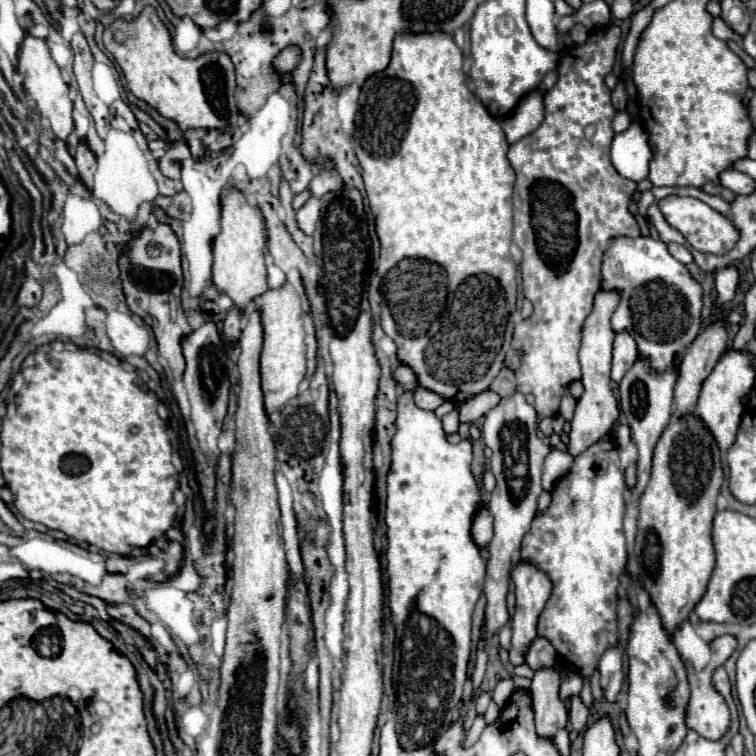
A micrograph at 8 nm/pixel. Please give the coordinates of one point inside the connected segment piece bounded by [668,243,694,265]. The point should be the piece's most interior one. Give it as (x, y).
(679, 252)

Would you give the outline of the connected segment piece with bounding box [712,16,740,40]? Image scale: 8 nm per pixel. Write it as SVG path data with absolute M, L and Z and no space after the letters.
M716 16L712 22L712 32L716 38L720 38L720 40L730 40L730 38L734 38L734 40L738 40L740 36L738 34L734 34L730 28L726 24L724 24L724 20L720 18L720 16Z

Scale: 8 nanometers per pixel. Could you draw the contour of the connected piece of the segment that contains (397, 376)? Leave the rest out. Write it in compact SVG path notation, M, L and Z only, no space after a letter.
M404 364L394 370L394 380L396 380L404 390L416 388L416 376L414 376L414 372L412 372L408 366L404 366Z

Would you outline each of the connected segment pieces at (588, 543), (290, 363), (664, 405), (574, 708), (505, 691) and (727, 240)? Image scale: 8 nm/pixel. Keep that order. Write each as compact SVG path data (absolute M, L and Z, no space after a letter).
M602 438L592 444L586 452L574 458L574 464L566 476L558 480L552 490L550 508L534 518L530 532L522 540L520 556L548 574L554 584L552 596L540 614L538 634L546 636L556 652L566 660L566 664L582 676L590 676L598 664L602 652L618 644L618 622L616 622L616 602L618 602L618 576L626 566L626 538L622 530L622 518L626 512L624 504L624 472L620 470L618 450L610 438Z
M288 282L278 290L264 292L254 300L254 304L262 314L262 326L264 326L264 348L260 356L264 406L266 406L266 414L272 414L274 410L282 410L286 402L298 394L298 386L306 374L304 310L300 306L298 294Z
M638 360L622 378L620 386L620 408L628 420L628 426L632 430L632 440L638 448L638 480L632 488L632 500L636 502L640 494L644 492L648 478L650 478L650 466L652 466L652 450L654 442L658 440L658 434L662 434L662 426L670 422L672 416L672 404L674 404L674 384L676 384L676 368L672 366L666 370L666 374L650 374L646 370L646 362Z
M572 696L570 698L570 722L572 722L572 732L569 732L569 739L572 742L576 738L576 734L586 726L590 712L588 706L582 702L580 696Z
M504 678L504 680L500 680L500 682L496 684L496 688L494 688L494 692L492 692L492 700L502 708L502 706L506 704L506 700L510 698L512 692L514 692L514 682L512 682L512 678Z
M666 196L664 200L660 200L658 206L660 206L664 218L668 220L668 224L674 226L690 242L690 246L694 246L696 250L712 252L712 254L722 254L722 252L730 250L734 246L736 238L738 238L738 232L734 230L734 226L730 224L728 218L724 218L716 210L712 210L708 204L704 204L704 202L696 200L696 198Z

